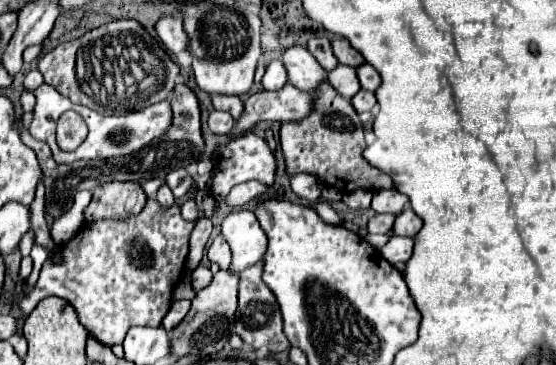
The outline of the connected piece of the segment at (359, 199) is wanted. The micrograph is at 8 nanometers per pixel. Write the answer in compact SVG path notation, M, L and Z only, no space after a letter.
M353 191L347 195L347 205L351 209L369 209L371 197L373 197L371 191Z

